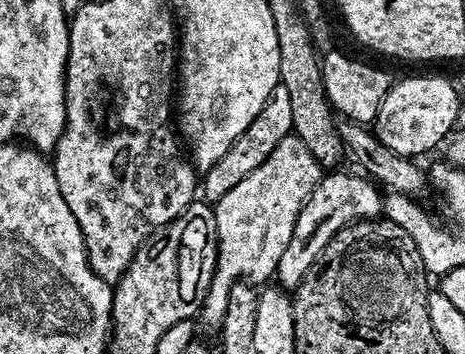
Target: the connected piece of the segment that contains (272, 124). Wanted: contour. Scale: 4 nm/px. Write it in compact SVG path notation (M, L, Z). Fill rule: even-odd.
M278 85L263 109L259 109L255 121L251 121L251 125L247 125L247 129L233 142L231 149L227 149L227 153L223 153L223 157L209 171L204 172L199 183L204 202L216 205L226 193L231 193L231 189L235 189L235 185L239 185L243 177L255 173L255 169L259 169L259 165L263 165L263 161L267 161L267 157L275 153L275 145L279 145L279 141L283 141L283 137L290 135L292 130L291 96L285 87Z

